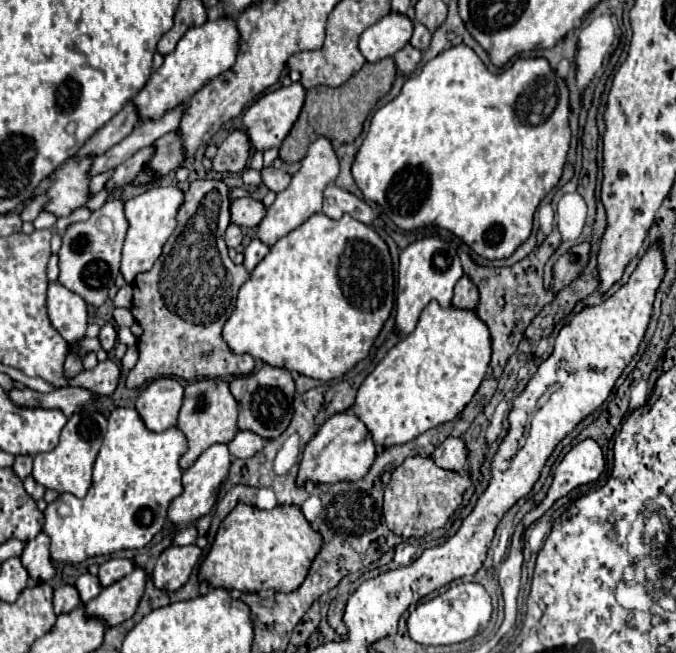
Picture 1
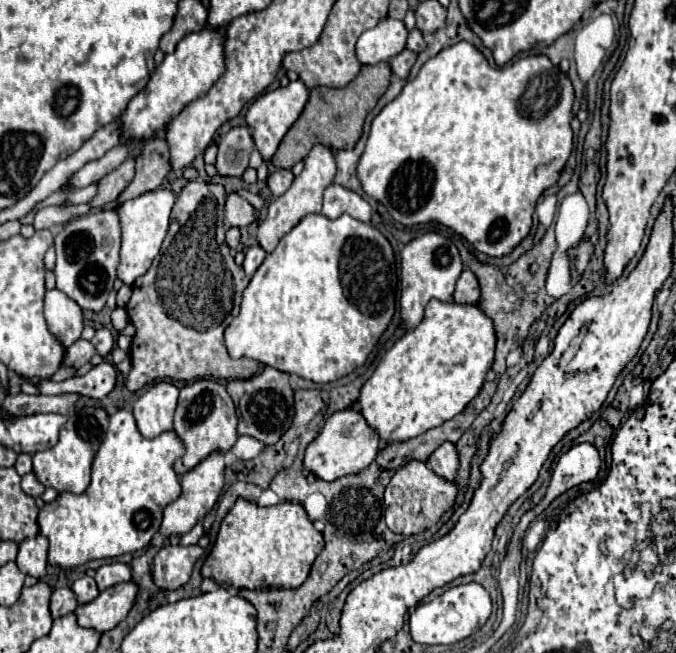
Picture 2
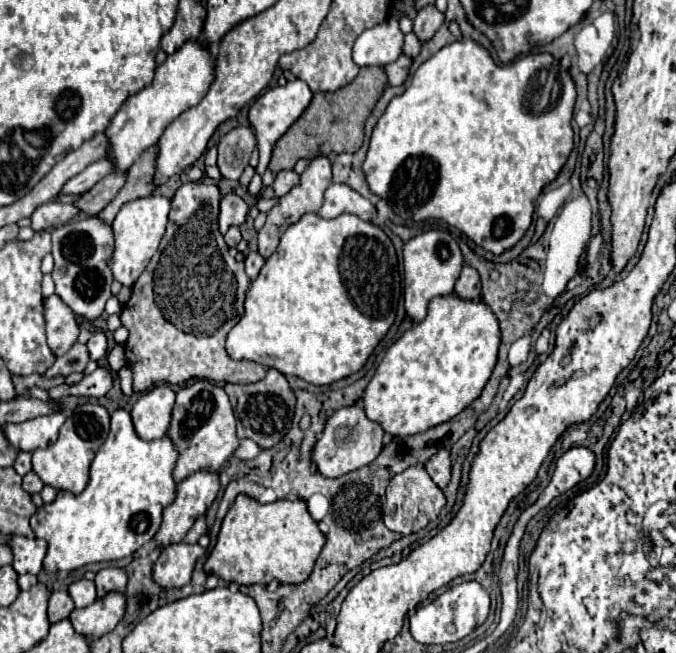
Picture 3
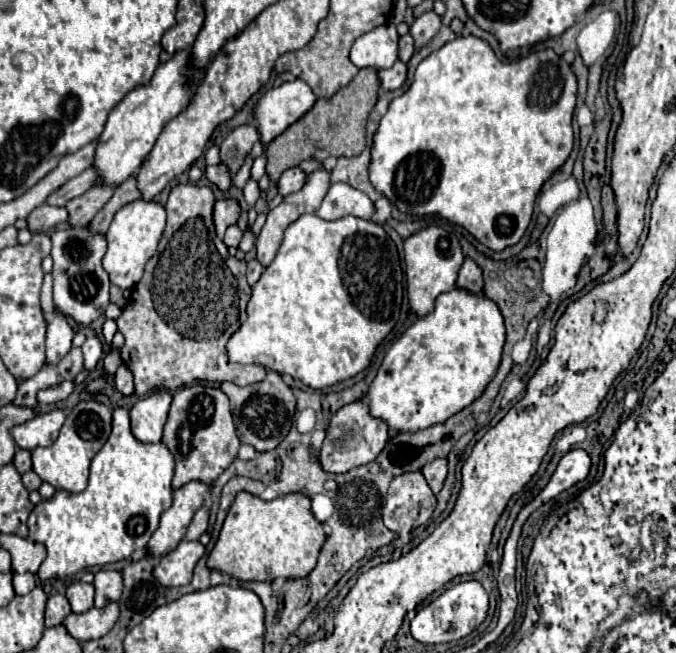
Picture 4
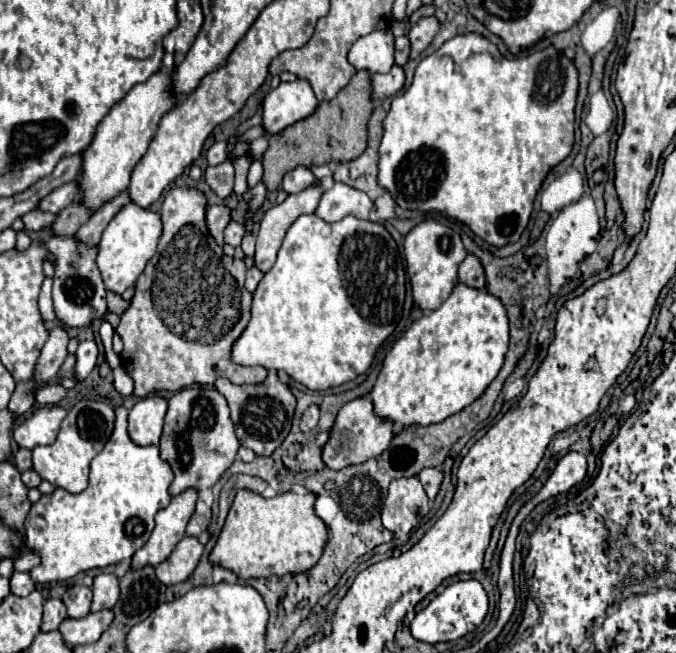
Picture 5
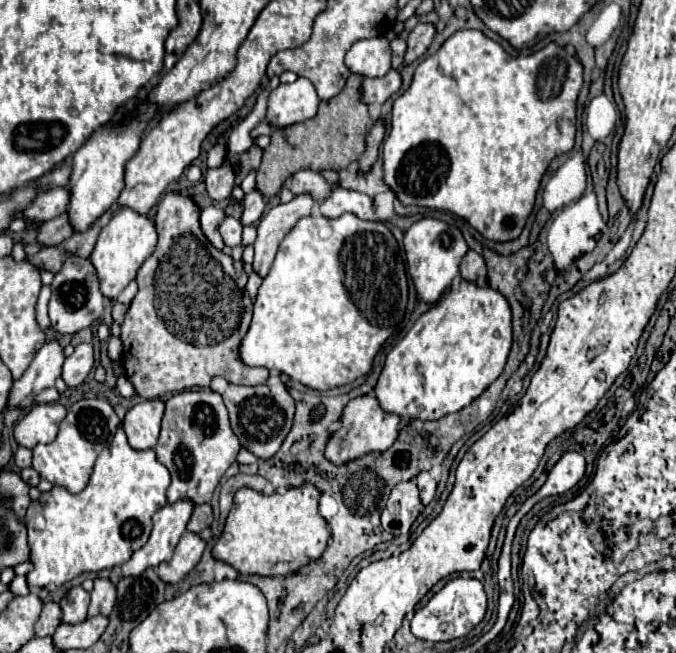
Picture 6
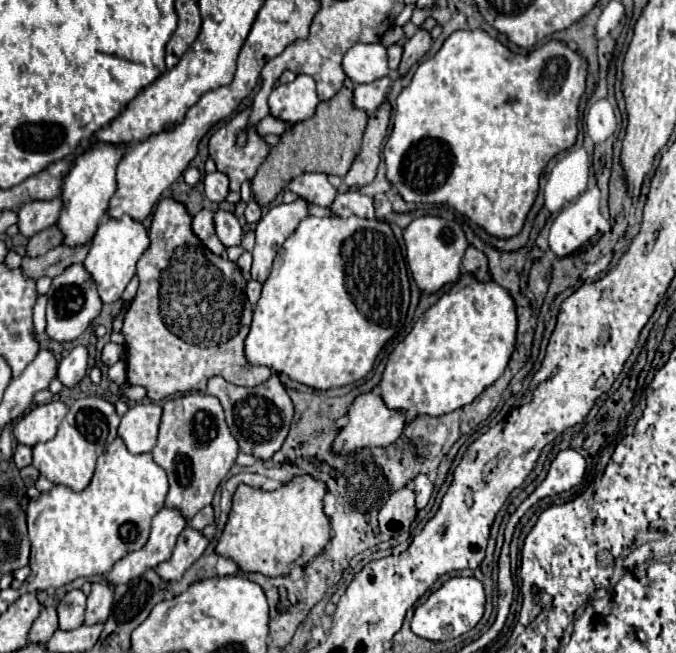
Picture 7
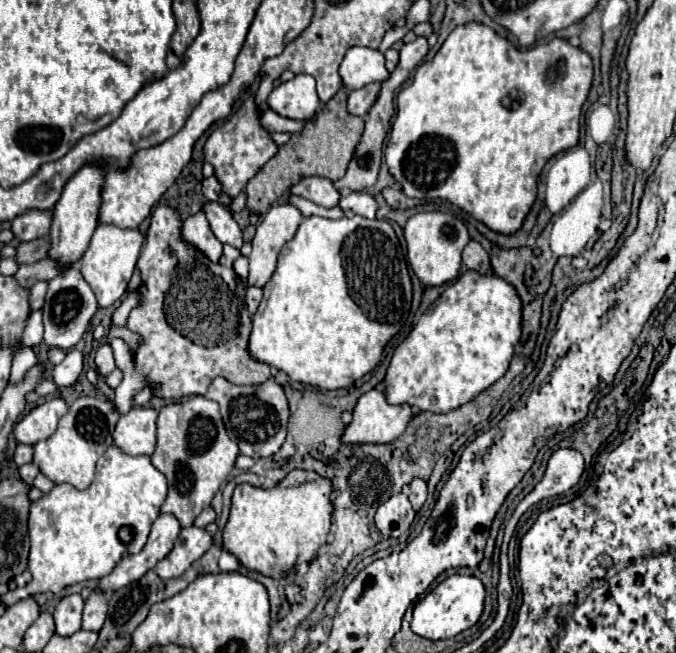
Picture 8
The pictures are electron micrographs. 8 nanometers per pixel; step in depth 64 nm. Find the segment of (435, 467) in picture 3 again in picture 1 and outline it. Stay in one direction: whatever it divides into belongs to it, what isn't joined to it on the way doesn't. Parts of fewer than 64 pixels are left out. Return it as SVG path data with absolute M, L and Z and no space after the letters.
M446 438L432 454L432 460L438 468L450 472L462 472L466 466L466 446L462 438Z

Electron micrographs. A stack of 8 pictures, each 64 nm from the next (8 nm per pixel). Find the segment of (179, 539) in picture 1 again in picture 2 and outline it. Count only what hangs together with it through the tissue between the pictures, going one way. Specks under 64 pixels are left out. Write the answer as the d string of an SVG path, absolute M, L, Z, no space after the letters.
M198 522L198 524L188 532L188 534L182 536L180 544L184 544L184 546L188 546L188 544L198 544L198 540L200 540L202 534L204 534L204 528L202 528L202 522Z

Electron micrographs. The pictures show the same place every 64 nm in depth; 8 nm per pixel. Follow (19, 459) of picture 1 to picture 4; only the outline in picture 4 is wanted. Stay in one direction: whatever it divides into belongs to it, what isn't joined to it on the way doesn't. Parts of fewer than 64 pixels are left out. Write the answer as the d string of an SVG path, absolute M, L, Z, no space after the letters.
M18 450L18 452L14 454L14 466L16 466L16 470L18 470L20 474L24 474L24 472L32 470L30 452L28 452L28 450Z

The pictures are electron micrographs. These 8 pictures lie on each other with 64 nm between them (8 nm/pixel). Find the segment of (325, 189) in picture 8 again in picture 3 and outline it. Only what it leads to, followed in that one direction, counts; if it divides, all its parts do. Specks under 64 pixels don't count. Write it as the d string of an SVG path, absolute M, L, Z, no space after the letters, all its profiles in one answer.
M282 170L276 176L276 180L274 180L274 192L276 192L276 196L280 198L280 196L288 194L298 182L300 182L300 174L296 174L294 170Z

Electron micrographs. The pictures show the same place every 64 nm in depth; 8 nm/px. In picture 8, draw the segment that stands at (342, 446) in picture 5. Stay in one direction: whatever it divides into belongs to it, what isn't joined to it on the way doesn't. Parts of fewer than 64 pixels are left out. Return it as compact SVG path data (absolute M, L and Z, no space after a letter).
M374 388L358 398L354 408L354 420L346 426L342 442L366 442L388 444L394 442L412 420L412 408L408 404L388 404L382 390Z

